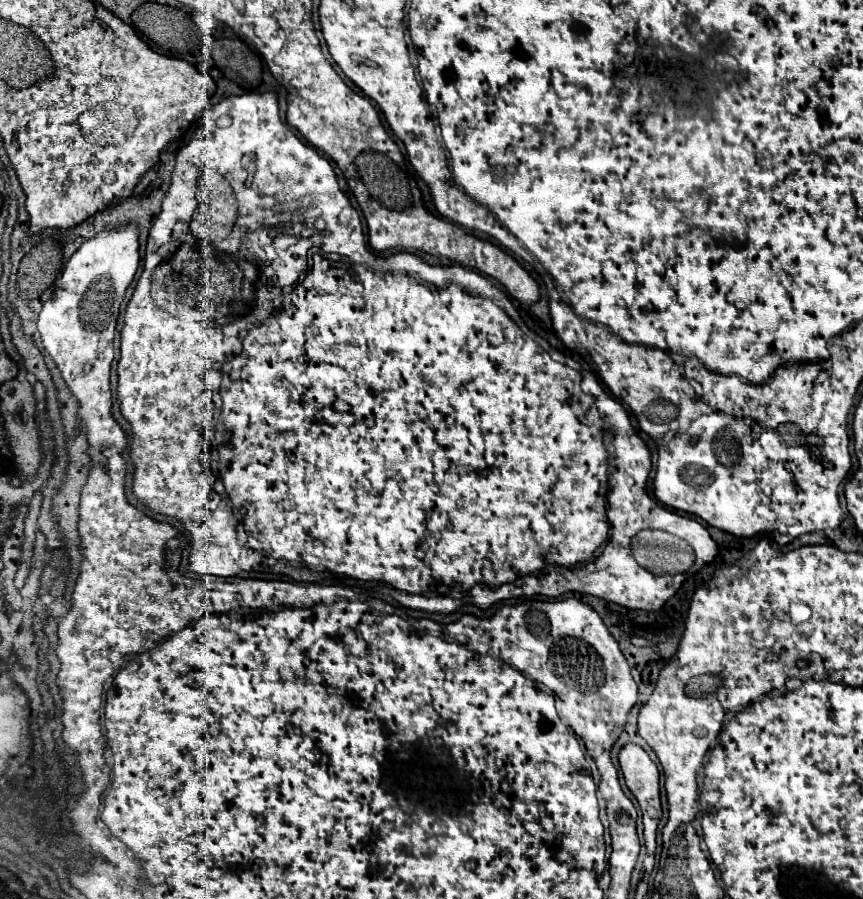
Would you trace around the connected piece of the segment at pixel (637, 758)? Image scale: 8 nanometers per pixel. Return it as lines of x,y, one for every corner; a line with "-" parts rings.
626,744
620,750
620,768
626,780
626,786
636,796
642,818
644,818
644,840
648,854
654,856
656,850
656,828
662,816
660,806
660,770
656,762
638,746
638,744

